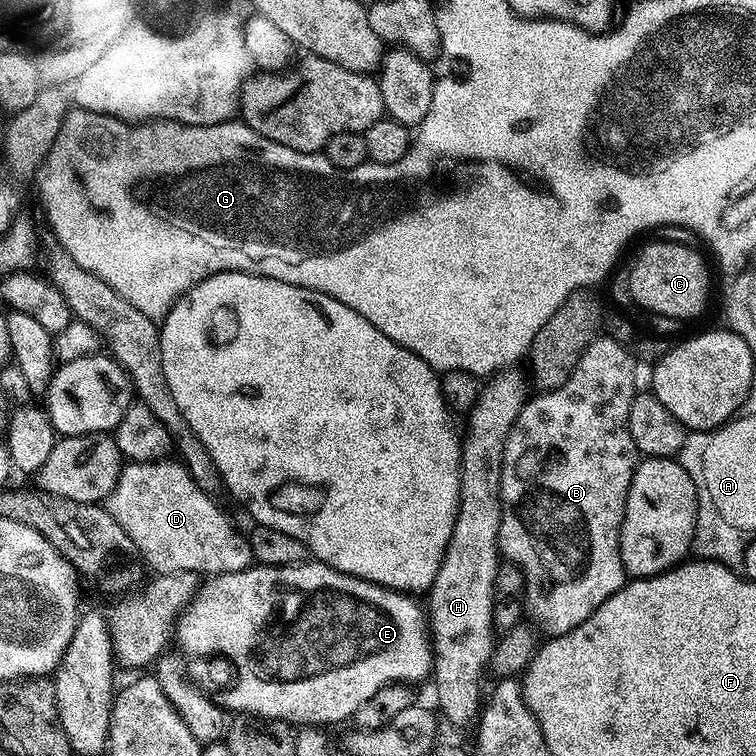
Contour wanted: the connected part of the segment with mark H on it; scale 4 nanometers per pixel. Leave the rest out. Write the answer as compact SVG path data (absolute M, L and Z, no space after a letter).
M512 366L507 370L501 370L491 377L481 387L480 397L477 398L476 404L472 407L472 411L467 413L466 420L468 420L468 433L463 433L462 443L460 445L460 509L456 515L456 521L454 522L454 530L452 531L452 537L450 542L446 546L446 554L442 558L442 566L438 570L438 574L434 578L432 587L428 589L426 593L426 599L428 599L428 608L426 604L426 624L430 629L430 647L432 655L434 657L434 677L436 676L436 700L440 703L438 712L441 717L444 716L452 724L468 724L477 719L482 711L482 696L480 700L480 674L485 672L486 667L489 665L492 649L494 647L494 621L492 618L492 606L496 598L498 591L498 585L496 585L496 571L499 570L500 564L502 565L502 557L498 551L498 541L500 538L500 475L502 474L502 458L504 457L504 443L506 438L510 434L510 430L514 426L514 422L518 418L518 414L524 409L524 405L528 403L530 399L530 391L528 392L528 384L530 388L530 380L527 375L524 376L519 372L519 367Z

